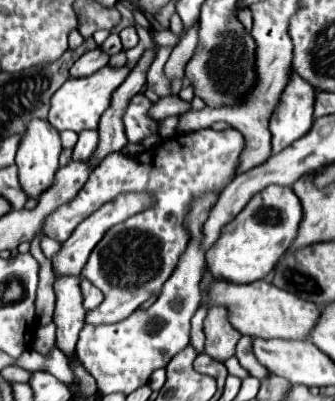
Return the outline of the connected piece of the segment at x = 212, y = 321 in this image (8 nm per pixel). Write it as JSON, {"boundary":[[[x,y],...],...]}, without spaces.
{"boundary":[[[211,307],[205,317],[205,349],[209,357],[225,363],[235,355],[235,345],[241,339],[241,333],[229,325],[227,311],[221,307]]]}

